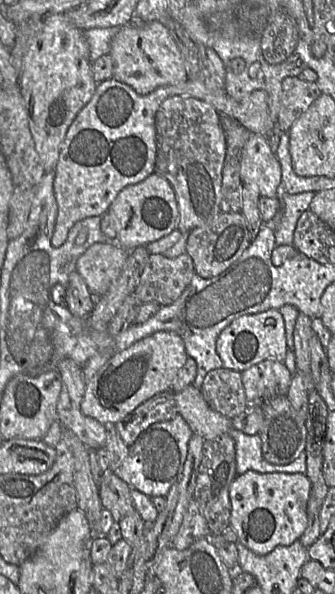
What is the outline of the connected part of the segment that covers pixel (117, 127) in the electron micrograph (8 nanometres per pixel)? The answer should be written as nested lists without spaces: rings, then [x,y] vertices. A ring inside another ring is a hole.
[[[113,78],[98,83],[91,100],[81,109],[69,126],[60,147],[53,181],[53,191],[58,206],[51,239],[54,247],[63,245],[69,231],[78,221],[93,216],[101,217],[109,211],[111,204],[123,189],[143,181],[154,173],[156,160],[155,115],[161,103],[174,95],[205,101],[214,106],[220,115],[238,118],[239,102],[230,97],[224,88],[208,88],[200,78],[187,80],[177,85],[161,86],[147,95],[139,95],[130,86]]]

